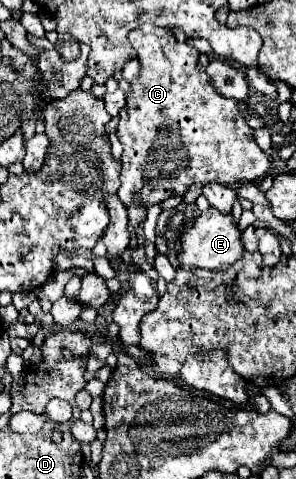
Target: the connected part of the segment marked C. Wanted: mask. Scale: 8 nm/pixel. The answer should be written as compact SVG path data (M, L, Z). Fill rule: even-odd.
M143 25L129 33L129 41L137 51L141 71L139 79L131 81L131 91L127 93L127 107L121 109L117 135L123 143L121 155L121 187L117 191L119 199L129 211L129 247L137 249L135 229L145 221L147 207L157 205L173 195L183 195L193 183L223 183L223 185L241 185L241 183L257 183L265 179L271 171L271 163L267 155L257 147L253 129L247 125L243 111L239 109L239 101L227 99L215 91L211 77L205 71L197 69L199 51L187 43L177 43L175 37L155 25ZM135 195L141 197L143 205L135 201Z

